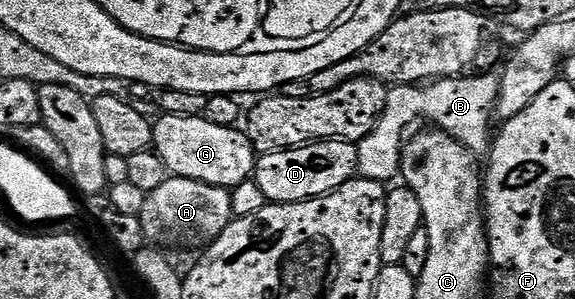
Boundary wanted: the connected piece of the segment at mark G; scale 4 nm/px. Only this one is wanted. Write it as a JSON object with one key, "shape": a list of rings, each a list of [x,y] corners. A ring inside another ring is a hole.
{"shape":[[[164,114],[160,119],[155,119],[152,127],[152,146],[156,155],[166,164],[169,175],[186,180],[198,180],[202,184],[211,186],[222,186],[231,188],[249,181],[253,177],[256,169],[256,159],[258,157],[252,148],[251,142],[243,133],[239,134],[239,129],[231,126],[219,126],[210,124],[202,116],[185,116],[182,114]]]}

